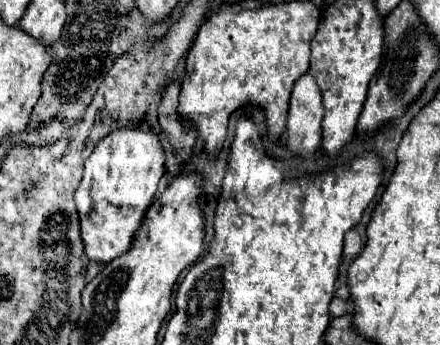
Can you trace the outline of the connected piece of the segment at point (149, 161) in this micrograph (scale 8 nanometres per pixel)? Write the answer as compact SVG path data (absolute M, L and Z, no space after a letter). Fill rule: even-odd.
M141 122L135 128L119 128L105 136L85 162L83 180L75 192L81 220L81 240L85 254L99 264L107 264L131 248L147 208L153 204L157 186L165 176L165 152L157 134Z

